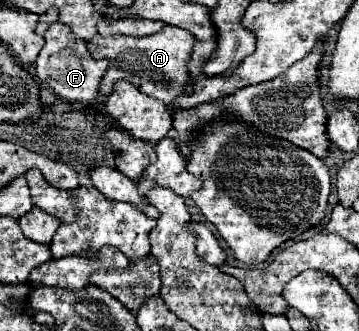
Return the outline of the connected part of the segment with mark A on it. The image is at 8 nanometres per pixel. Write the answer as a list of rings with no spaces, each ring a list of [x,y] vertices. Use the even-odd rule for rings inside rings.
[[[168,26],[158,34],[132,38],[132,36],[108,36],[108,38],[92,38],[88,42],[88,50],[94,58],[108,58],[110,66],[102,78],[100,92],[110,94],[116,80],[126,80],[134,84],[140,92],[154,96],[156,100],[172,106],[178,96],[190,94],[194,90],[194,78],[188,72],[188,62],[194,50],[196,38],[194,34],[180,30],[178,26]]]

